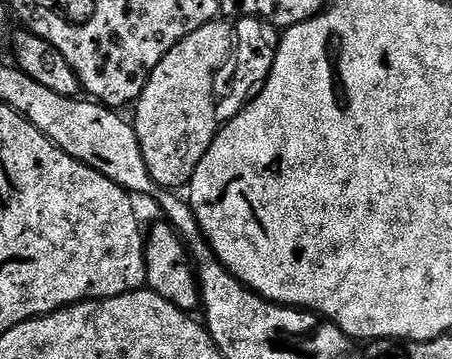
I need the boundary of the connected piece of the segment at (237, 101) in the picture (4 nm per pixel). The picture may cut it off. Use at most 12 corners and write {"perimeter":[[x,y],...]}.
{"perimeter":[[269,24],[195,29],[136,101],[158,188],[188,188],[273,68]]}

